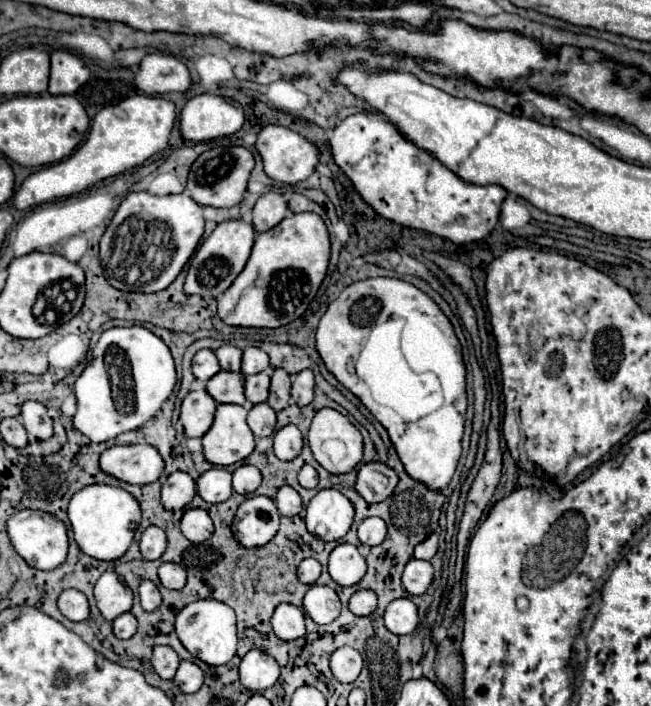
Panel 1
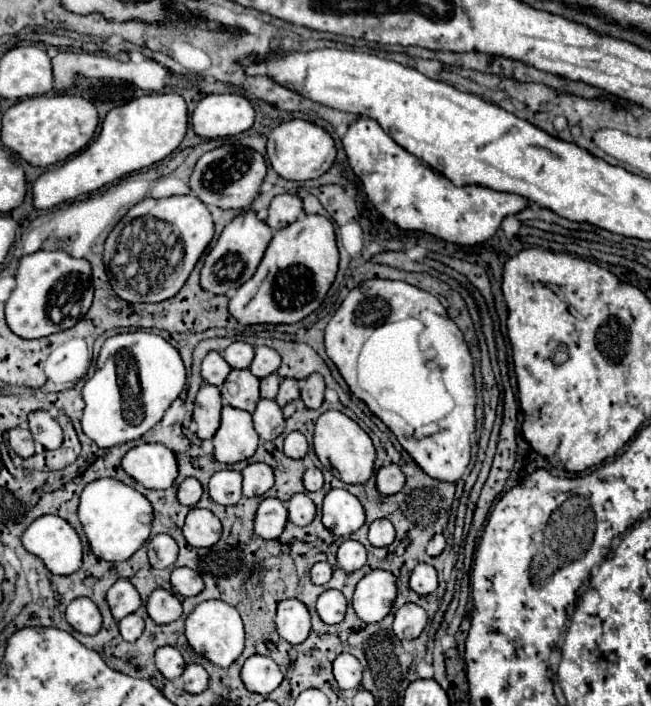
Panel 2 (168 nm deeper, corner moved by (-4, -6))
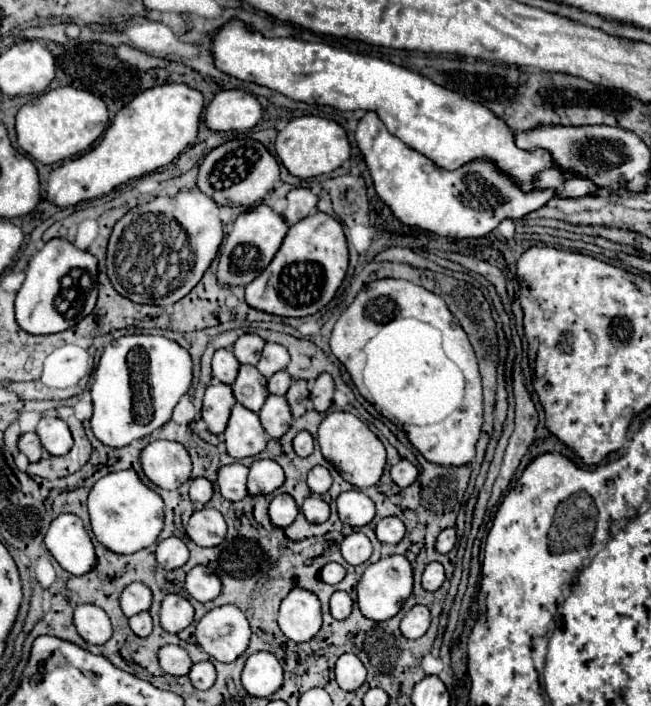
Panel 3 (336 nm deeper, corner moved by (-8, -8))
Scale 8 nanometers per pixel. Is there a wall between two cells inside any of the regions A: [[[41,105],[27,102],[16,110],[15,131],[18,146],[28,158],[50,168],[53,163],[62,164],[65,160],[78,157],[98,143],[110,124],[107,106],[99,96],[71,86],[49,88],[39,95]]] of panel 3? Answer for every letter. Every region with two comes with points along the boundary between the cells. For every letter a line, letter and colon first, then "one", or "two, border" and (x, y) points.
A: one

